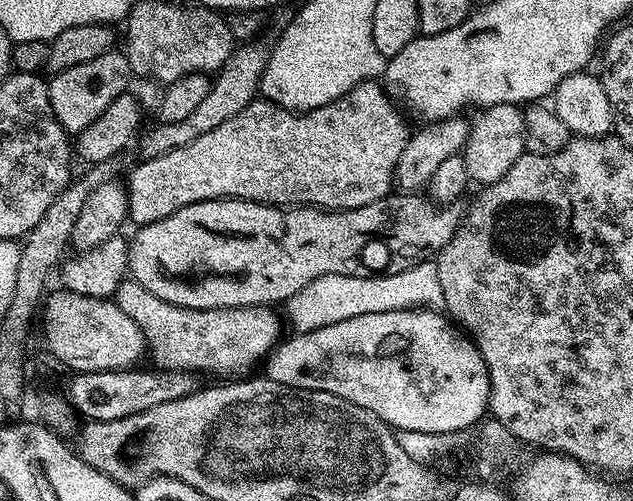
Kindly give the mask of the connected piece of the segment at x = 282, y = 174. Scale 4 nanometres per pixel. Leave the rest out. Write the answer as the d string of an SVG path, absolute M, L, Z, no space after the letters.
M375 80L361 82L341 98L308 112L288 112L272 100L256 98L215 130L160 157L143 160L135 169L132 167L131 177L125 180L130 223L152 224L202 200L252 200L258 204L324 210L369 206L369 202L392 195L397 158L401 158L409 135L406 123L404 113L388 96L386 87Z

